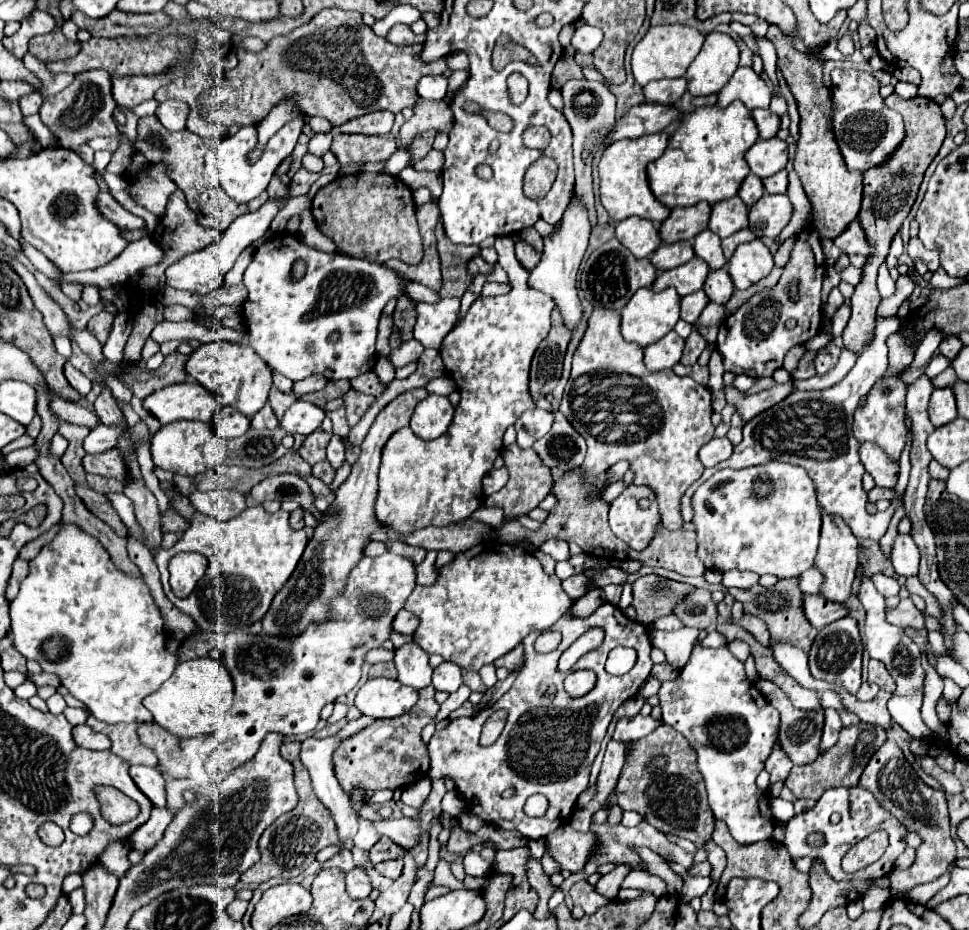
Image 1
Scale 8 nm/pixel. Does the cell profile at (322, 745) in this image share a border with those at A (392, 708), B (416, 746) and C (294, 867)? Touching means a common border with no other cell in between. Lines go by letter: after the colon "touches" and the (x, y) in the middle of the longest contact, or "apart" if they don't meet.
A: touches (370, 716)
B: touches (335, 752)
C: touches (320, 802)

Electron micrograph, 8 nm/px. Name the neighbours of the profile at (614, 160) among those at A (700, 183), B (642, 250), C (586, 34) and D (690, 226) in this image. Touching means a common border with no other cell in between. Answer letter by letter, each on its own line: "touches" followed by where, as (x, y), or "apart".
A: touches (648, 181)
B: touches (640, 217)
C: apart
D: touches (666, 217)

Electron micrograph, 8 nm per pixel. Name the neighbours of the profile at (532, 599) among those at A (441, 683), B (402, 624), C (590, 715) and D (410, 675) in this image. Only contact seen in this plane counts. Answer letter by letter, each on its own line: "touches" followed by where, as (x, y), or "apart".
A: touches (453, 663)
B: touches (415, 615)
C: touches (559, 618)
D: touches (420, 646)

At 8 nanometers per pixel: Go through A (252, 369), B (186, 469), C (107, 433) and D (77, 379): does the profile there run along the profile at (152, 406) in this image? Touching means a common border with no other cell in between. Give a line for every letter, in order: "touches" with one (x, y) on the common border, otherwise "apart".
A: touches (206, 389)
B: touches (186, 419)
C: apart
D: apart

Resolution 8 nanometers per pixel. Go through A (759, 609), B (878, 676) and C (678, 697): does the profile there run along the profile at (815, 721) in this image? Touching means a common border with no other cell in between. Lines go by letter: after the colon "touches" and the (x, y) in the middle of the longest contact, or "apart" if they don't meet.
A: apart
B: apart
C: touches (778, 714)

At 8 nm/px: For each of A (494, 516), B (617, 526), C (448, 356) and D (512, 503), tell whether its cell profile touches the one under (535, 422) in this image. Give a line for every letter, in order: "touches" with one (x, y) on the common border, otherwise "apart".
A: apart
B: apart
C: touches (523, 414)
D: touches (522, 447)

